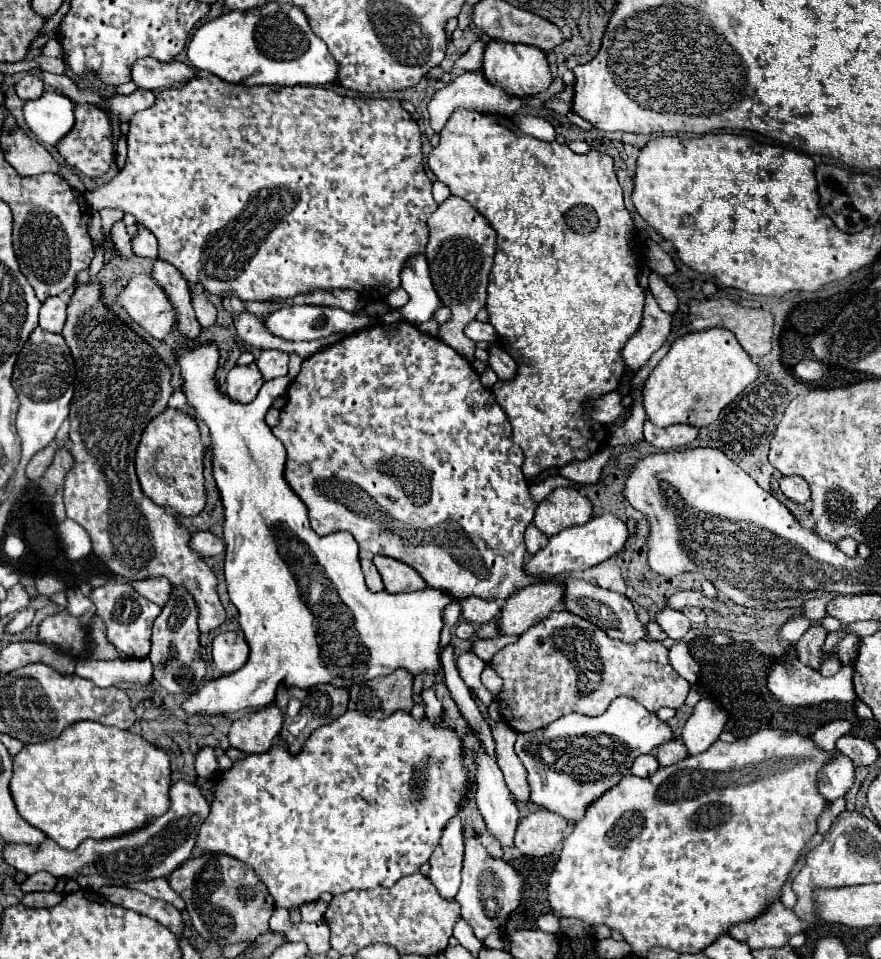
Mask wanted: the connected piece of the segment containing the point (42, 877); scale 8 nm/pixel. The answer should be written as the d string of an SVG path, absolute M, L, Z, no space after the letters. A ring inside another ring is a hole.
M35 873L29 875L27 881L21 885L23 893L33 893L33 891L53 891L57 885L57 879L49 873Z

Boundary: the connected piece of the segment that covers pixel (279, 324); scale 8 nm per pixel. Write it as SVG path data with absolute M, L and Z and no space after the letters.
M287 305L287 307L281 307L277 309L275 313L271 313L265 321L265 327L277 335L277 337L283 337L287 341L313 341L313 339L321 339L321 337L329 337L333 333L357 333L365 327L371 325L371 317L367 315L351 315L351 313L345 313L343 309L325 309L325 307L319 307L319 305Z

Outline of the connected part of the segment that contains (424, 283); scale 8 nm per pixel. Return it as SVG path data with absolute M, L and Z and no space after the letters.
M423 253L411 257L405 263L405 269L401 269L401 287L411 297L409 303L401 307L401 315L411 325L419 325L423 321L433 319L433 313L437 307L441 307L441 301L431 285L429 267Z

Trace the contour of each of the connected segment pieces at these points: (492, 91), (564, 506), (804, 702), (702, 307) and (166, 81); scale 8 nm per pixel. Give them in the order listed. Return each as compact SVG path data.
M475 71L475 73L463 73L459 75L455 81L451 81L447 87L439 89L433 99L429 101L427 109L429 109L429 121L431 121L431 129L433 133L441 133L441 129L445 127L447 119L451 117L451 113L459 107L467 107L467 109L477 109L481 113L499 113L499 115L515 115L515 111L519 107L523 107L524 102L517 97L511 97L507 95L505 91L501 91L499 87L491 85L485 81L485 77L481 75L481 71Z
M561 487L539 503L533 523L541 533L553 537L567 527L587 523L591 519L591 509L593 505L585 495L571 487Z
M791 653L783 655L771 669L767 671L767 689L773 693L773 697L791 709L797 707L807 707L807 705L817 705L821 701L855 701L855 689L853 689L853 667L845 665L841 671L833 677L823 677L819 671L813 671L811 667L799 663Z
M705 299L705 301L693 301L689 307L689 321L697 319L713 319L721 327L735 333L741 347L751 355L751 359L759 359L771 351L771 337L773 337L773 315L763 309L747 309L731 299Z
M143 57L141 61L135 61L131 69L133 83L139 89L147 89L147 91L159 91L165 87L181 87L193 77L195 73L181 61L161 63L151 57Z

